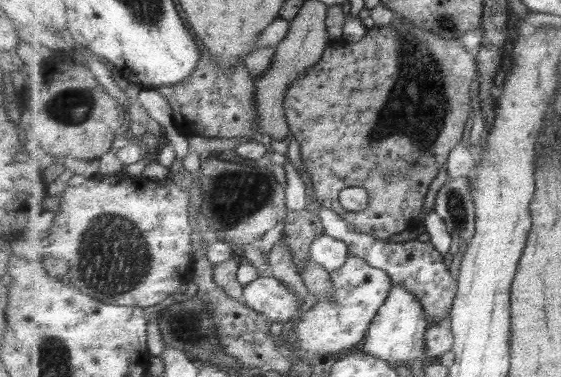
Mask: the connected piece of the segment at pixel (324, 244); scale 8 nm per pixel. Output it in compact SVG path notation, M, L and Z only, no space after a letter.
M329 235L317 239L312 246L312 259L331 273L345 267L350 255L349 244Z

